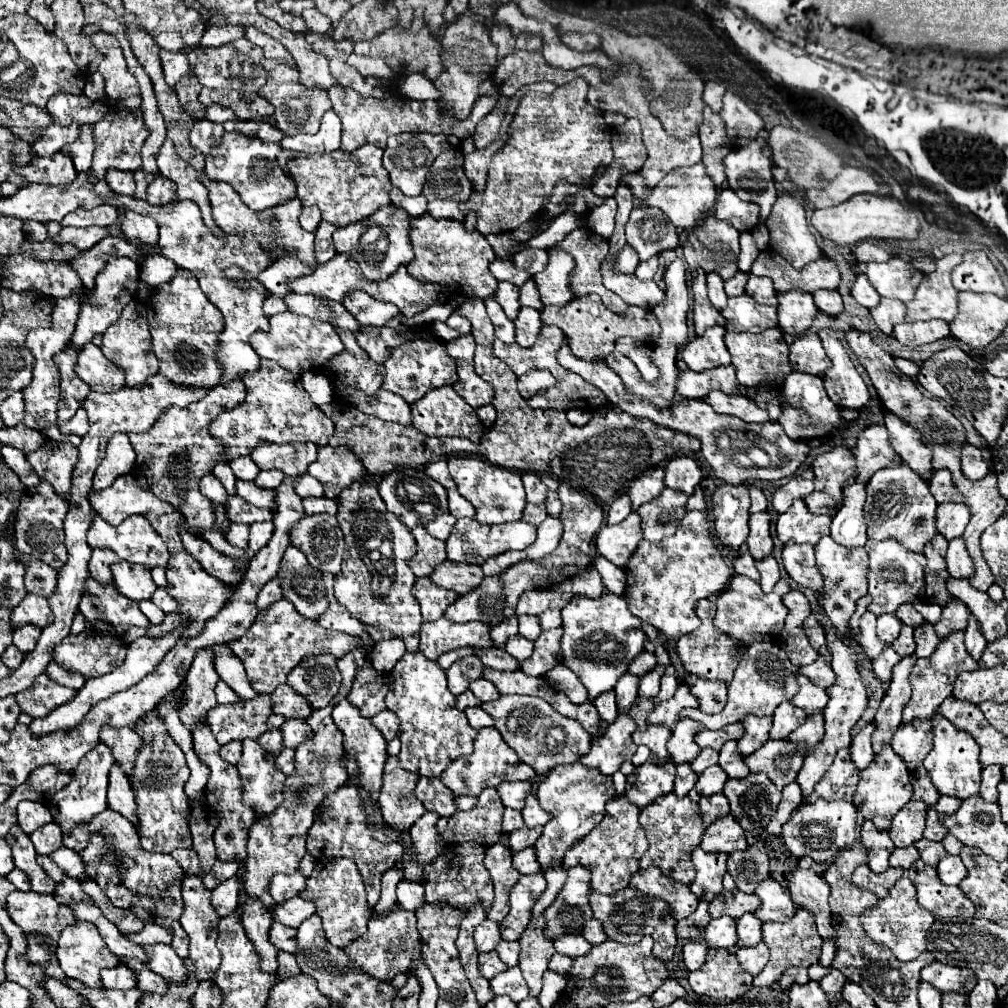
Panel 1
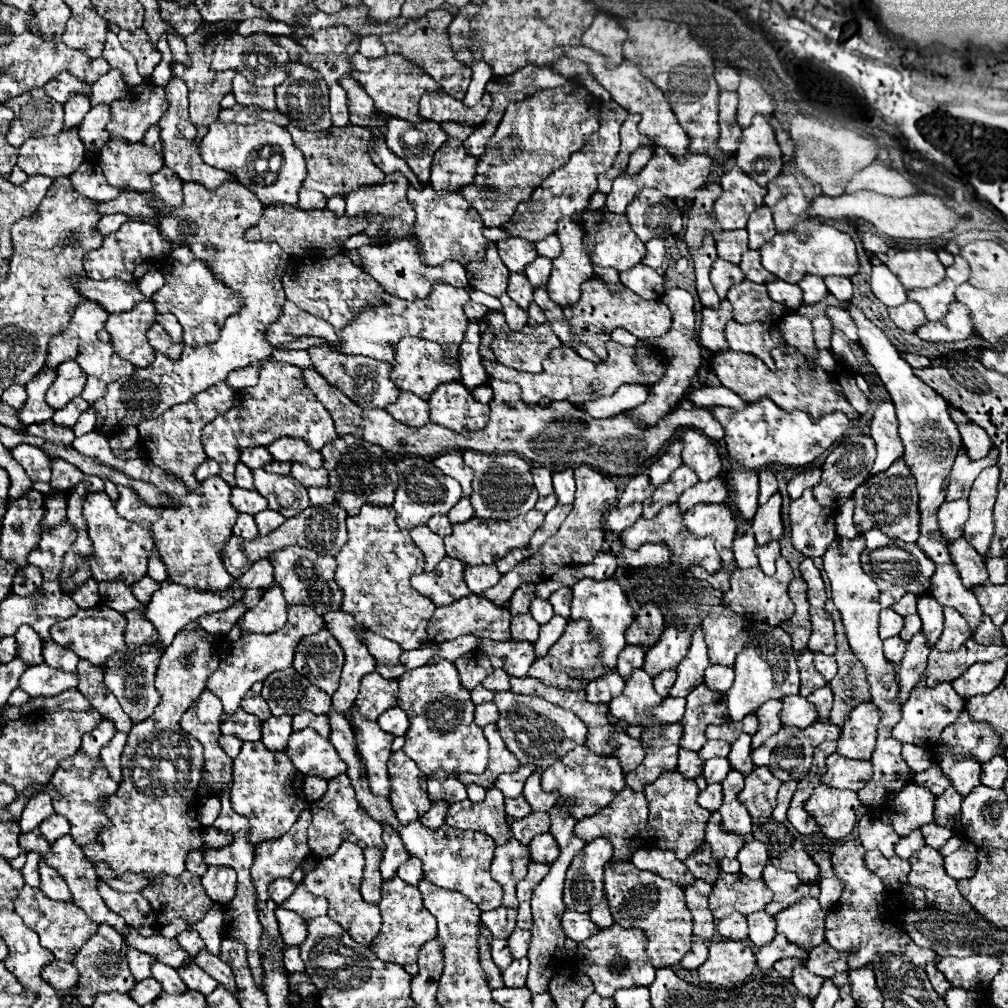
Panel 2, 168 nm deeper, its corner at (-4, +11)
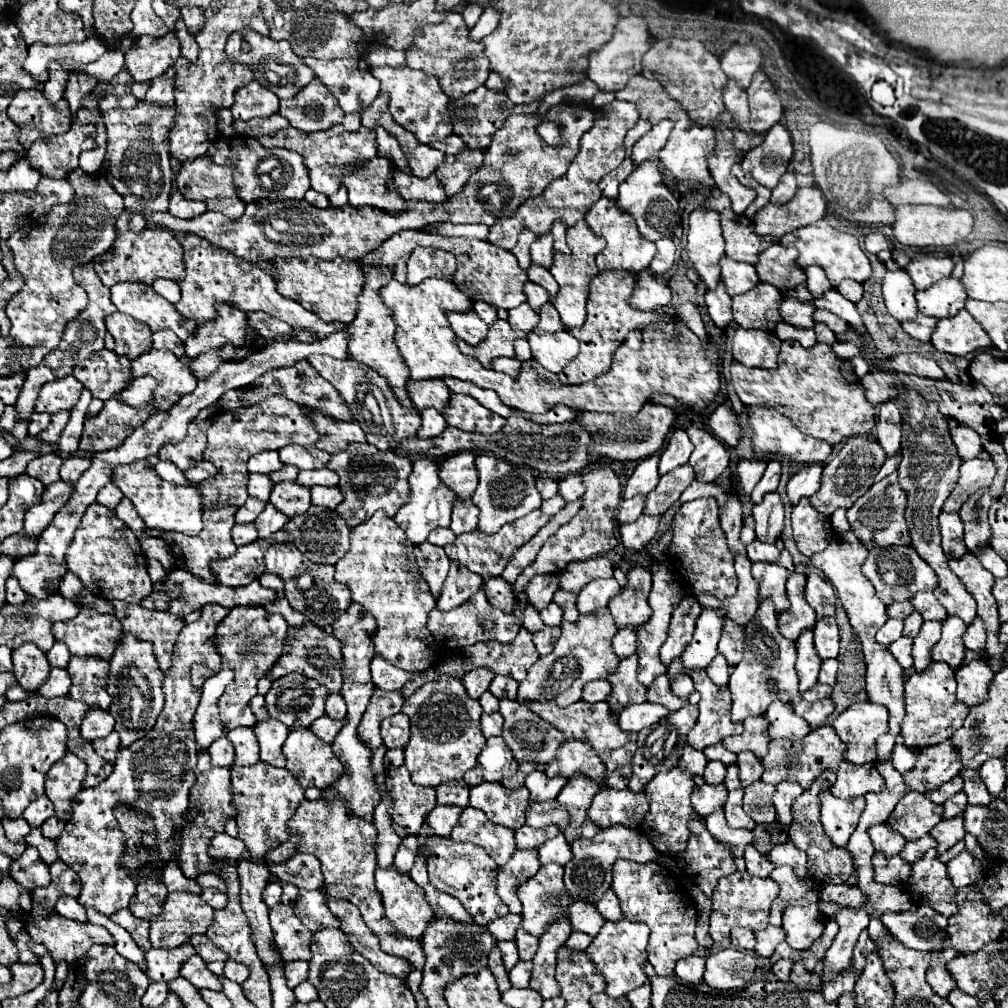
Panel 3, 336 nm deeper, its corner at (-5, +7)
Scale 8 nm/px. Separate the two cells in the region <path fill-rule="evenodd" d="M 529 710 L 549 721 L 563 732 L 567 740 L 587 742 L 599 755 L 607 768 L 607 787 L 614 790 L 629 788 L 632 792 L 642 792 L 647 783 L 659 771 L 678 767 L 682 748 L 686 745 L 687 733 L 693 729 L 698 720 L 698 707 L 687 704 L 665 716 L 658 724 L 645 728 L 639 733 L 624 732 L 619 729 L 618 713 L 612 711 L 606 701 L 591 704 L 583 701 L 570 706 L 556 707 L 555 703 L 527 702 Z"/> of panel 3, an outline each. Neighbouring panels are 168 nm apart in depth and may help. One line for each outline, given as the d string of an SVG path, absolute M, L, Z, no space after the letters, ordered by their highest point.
M583 701L574 702L570 706L556 707L555 703L527 702L529 710L549 721L555 728L563 732L567 740L587 742L599 755L599 759L607 768L607 787L624 790L628 787L632 775L633 756L637 750L638 733L624 732L619 729L618 713L612 711L606 701L591 704Z
M687 704L680 710L676 710L665 716L658 724L645 728L638 733L637 750L632 761L632 775L629 779L628 788L632 792L642 792L647 783L656 776L659 771L672 770L678 767L679 757L682 748L686 745L687 733L693 729L698 720L698 707L694 704Z

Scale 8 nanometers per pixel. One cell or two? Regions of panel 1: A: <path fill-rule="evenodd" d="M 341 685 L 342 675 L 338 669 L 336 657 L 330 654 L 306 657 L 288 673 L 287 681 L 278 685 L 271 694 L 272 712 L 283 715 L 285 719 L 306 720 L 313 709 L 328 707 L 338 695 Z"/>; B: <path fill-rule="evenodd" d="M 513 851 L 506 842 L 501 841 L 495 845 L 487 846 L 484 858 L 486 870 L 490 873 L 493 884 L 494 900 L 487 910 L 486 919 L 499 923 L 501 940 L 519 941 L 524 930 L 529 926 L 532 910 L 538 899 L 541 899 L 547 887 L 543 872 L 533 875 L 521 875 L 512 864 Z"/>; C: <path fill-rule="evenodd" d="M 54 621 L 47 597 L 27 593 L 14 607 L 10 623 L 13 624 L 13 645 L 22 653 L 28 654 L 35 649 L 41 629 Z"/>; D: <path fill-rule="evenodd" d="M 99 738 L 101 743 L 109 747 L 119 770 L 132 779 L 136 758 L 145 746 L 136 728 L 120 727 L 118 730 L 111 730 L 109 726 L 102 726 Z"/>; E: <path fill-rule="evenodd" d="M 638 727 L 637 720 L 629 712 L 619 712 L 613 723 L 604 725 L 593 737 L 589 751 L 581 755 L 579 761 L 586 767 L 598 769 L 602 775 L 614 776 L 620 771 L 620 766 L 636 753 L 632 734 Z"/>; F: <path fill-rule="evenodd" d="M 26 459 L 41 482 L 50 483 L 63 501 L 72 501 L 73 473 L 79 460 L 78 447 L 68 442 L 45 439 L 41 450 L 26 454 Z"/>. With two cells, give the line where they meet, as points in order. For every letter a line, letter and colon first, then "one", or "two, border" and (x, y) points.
A: two, border (285, 683), (287, 682), (313, 708)
B: two, border (521, 875), (509, 888), (508, 912), (501, 919), (500, 923)
C: two, border (13, 628), (26, 622), (32, 622), (40, 630)
D: one
E: one
F: one

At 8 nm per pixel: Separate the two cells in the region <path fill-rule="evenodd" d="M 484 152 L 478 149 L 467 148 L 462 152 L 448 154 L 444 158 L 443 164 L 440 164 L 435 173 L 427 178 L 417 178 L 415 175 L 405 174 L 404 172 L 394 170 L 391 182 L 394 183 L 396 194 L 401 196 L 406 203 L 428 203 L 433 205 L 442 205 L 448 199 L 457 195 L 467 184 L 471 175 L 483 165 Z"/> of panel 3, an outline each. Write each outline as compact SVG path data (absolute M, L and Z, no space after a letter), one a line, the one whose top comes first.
M469 147L462 152L446 155L443 164L440 164L434 173L442 184L446 196L457 195L471 175L483 165L483 161L484 152Z
M394 170L391 182L394 183L396 194L401 196L406 203L423 202L442 205L448 199L442 184L440 184L438 177L434 173L427 176L427 178L417 178L415 175Z

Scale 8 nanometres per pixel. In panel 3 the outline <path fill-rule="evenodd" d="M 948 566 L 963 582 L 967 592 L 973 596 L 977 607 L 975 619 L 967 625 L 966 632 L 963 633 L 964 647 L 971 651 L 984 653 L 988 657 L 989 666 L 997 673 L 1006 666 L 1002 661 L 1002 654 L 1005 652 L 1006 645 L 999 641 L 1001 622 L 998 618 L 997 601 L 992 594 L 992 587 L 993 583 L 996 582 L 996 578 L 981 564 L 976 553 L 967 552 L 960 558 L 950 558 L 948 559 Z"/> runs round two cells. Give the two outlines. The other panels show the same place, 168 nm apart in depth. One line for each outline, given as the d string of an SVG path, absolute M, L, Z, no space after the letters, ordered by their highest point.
M967 552L960 558L950 558L948 559L948 566L963 582L967 592L975 599L976 616L983 619L987 632L984 654L988 657L991 669L997 673L1006 666L1002 661L1002 654L1005 652L1006 645L999 641L1001 622L998 618L997 601L992 594L992 587L996 578L981 564L976 553Z
M976 616L971 624L967 625L966 632L963 633L963 644L966 649L984 653L986 650L987 632L985 623L980 616Z

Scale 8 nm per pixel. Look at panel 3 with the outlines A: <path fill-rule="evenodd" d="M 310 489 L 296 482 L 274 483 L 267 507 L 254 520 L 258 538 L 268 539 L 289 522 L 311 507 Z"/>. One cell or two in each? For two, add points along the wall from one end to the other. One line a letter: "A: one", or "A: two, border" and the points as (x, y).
A: two, border (268, 503), (272, 503), (289, 519)

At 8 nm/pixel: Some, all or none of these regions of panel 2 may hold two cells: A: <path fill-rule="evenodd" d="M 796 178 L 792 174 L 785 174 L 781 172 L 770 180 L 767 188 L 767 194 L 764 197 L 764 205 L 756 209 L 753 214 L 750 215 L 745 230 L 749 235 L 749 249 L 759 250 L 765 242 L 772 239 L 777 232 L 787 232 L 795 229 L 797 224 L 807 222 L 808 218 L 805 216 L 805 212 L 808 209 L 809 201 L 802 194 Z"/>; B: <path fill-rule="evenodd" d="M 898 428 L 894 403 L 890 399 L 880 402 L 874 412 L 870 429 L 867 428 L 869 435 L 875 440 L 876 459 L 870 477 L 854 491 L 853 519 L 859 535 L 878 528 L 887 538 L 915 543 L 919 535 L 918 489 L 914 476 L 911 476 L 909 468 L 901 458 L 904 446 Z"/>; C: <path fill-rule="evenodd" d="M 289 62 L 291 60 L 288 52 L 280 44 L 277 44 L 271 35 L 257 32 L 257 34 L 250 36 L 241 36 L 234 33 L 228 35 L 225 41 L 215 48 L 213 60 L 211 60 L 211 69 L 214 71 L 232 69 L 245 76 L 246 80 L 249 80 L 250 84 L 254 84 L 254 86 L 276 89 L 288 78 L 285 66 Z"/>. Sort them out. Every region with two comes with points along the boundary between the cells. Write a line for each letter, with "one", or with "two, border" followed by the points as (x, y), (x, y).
A: two, border (764, 205), (771, 212), (777, 231)
B: two, border (900, 458), (898, 457), (883, 471), (871, 475)
C: one

